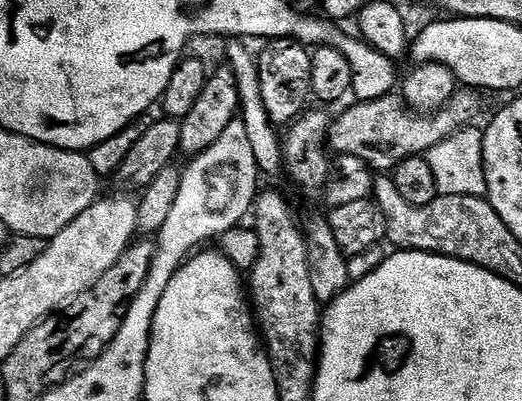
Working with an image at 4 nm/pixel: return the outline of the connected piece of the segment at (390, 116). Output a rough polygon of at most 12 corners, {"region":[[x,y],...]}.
{"region":[[459,89],[437,112],[391,92],[355,101],[328,146],[375,172],[429,155],[473,127],[483,95]]}

